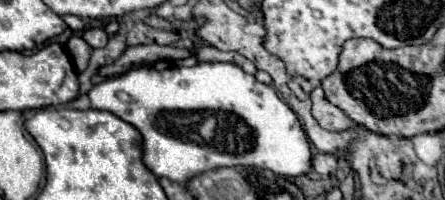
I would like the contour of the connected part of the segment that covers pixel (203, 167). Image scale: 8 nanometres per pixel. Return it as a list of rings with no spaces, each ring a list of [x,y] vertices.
[[[203,62],[203,64],[193,66],[193,68],[167,68],[163,72],[153,70],[153,68],[135,68],[135,70],[129,70],[125,76],[109,78],[109,80],[93,86],[89,90],[89,98],[91,98],[93,108],[107,110],[107,112],[119,116],[121,120],[133,124],[141,132],[141,136],[143,136],[143,162],[157,178],[169,178],[171,182],[187,184],[187,180],[191,180],[191,178],[195,178],[195,176],[199,176],[199,174],[203,174],[211,168],[225,168],[225,166],[253,166],[253,168],[271,170],[271,172],[275,172],[279,176],[285,176],[285,178],[297,178],[297,176],[303,176],[311,170],[311,148],[309,148],[307,136],[305,136],[305,132],[301,128],[301,122],[297,120],[295,112],[277,96],[277,92],[271,86],[265,86],[265,84],[257,82],[255,76],[243,72],[243,68],[239,68],[237,64],[223,64],[223,62],[207,64],[207,62]]]

